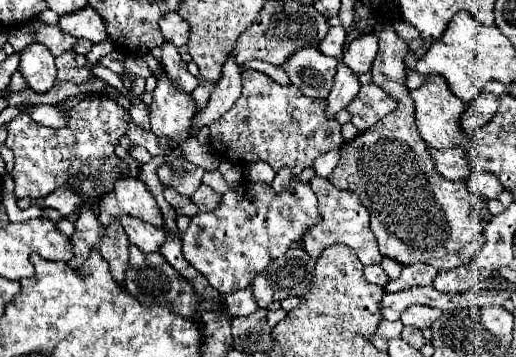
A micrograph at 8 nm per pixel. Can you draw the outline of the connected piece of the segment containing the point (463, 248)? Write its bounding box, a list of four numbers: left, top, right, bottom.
[328,19,492,273]

